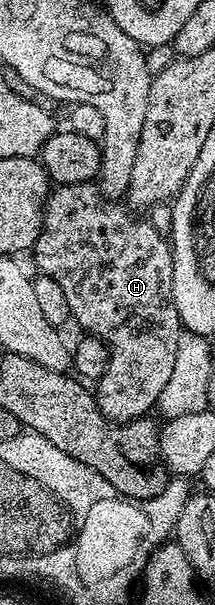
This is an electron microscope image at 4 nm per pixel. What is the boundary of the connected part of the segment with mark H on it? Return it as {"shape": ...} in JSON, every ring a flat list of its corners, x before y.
{"shape":[[96,183,54,187,45,202,41,233,31,249,37,263,36,271,42,276,50,276,63,290,72,323,77,323,82,333,98,336,108,347,109,361,105,363,101,379,96,381,95,395,99,410,114,424,148,417,158,407,163,390,174,373,179,336,183,329,173,297,173,250,170,241,160,236,148,219,133,220,132,214,124,203,106,202]]}

